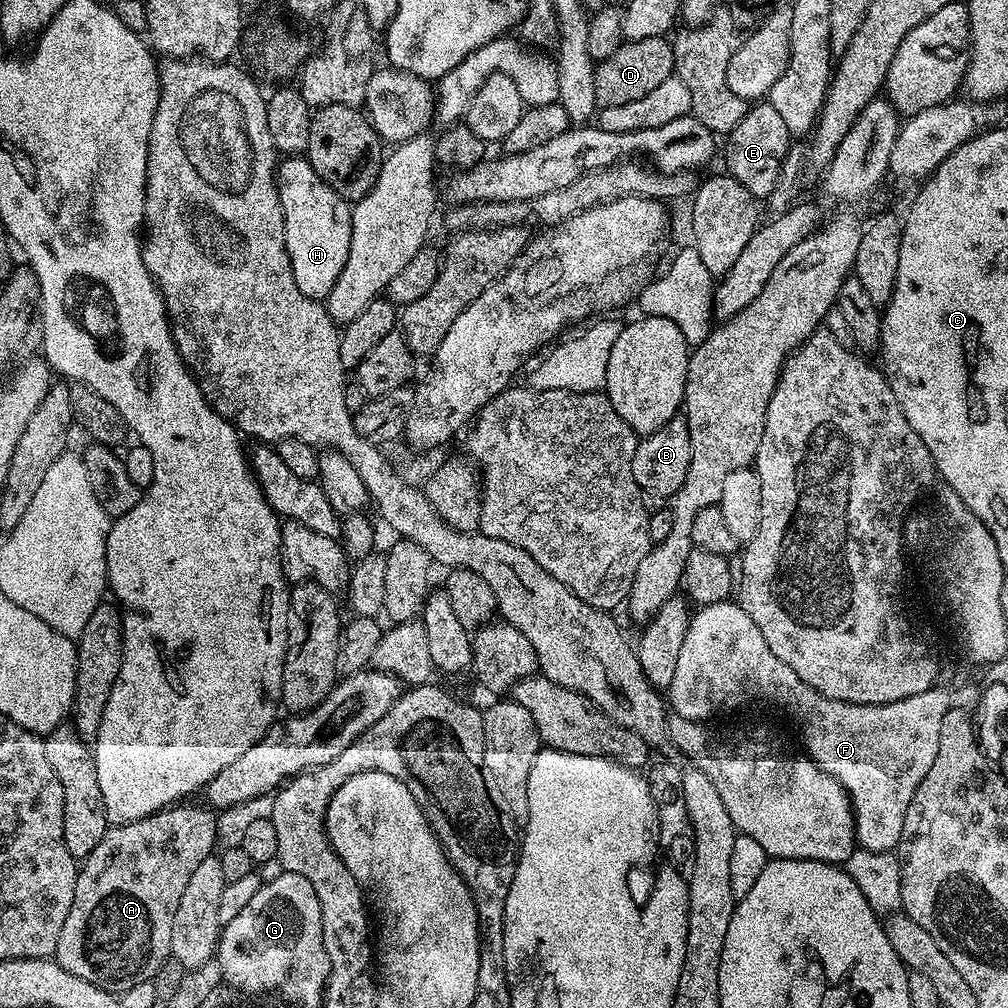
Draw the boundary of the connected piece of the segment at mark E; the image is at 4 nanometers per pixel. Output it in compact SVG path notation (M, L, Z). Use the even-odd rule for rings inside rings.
M756 102L749 107L748 113L734 126L732 132L727 133L728 145L723 145L722 160L728 163L727 175L733 176L750 194L757 198L767 198L776 189L780 180L780 172L794 137L790 130L786 130L786 121L774 110L774 106L767 102Z

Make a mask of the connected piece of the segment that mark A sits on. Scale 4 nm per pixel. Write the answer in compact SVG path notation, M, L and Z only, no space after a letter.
M181 802L141 820L109 827L102 842L94 846L89 856L83 857L76 874L74 902L70 902L70 914L66 914L54 953L62 970L117 994L138 986L138 982L157 979L160 967L169 963L172 954L170 930L174 930L174 914L178 914L182 893L202 858L213 855L212 847L218 844L217 813L207 806L199 808L188 803L192 802Z

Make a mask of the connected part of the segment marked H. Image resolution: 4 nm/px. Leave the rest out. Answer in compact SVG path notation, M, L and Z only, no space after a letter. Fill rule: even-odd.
M303 155L289 156L276 165L276 189L284 211L284 241L294 270L294 282L306 298L324 302L350 254L352 208L310 166Z

